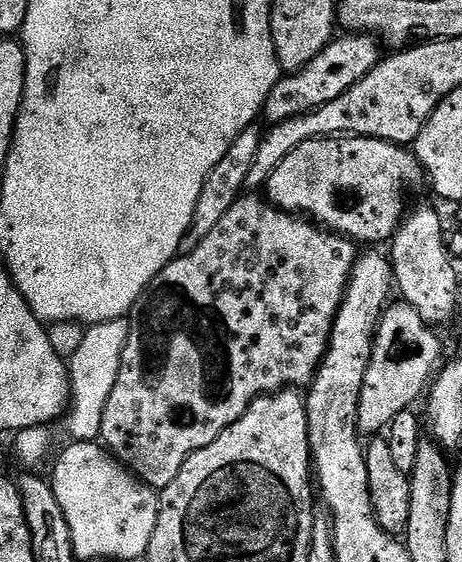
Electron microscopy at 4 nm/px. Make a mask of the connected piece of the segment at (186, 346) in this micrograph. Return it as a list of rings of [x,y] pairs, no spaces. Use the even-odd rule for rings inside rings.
[[[261,195],[239,196],[232,210],[228,210],[228,214],[224,214],[224,218],[220,218],[220,222],[212,226],[212,231],[198,243],[196,250],[175,256],[167,268],[160,270],[160,274],[156,274],[154,281],[146,287],[144,294],[138,300],[137,310],[130,313],[128,317],[130,333],[120,362],[120,374],[104,406],[100,440],[106,451],[117,458],[125,468],[130,469],[143,484],[147,484],[149,488],[161,490],[170,485],[172,478],[176,478],[176,474],[180,474],[180,466],[193,452],[204,450],[204,446],[216,442],[216,438],[223,430],[232,426],[232,422],[236,422],[246,413],[252,401],[260,396],[283,390],[305,389],[314,381],[318,367],[322,365],[322,360],[326,357],[326,348],[330,345],[330,335],[334,329],[334,319],[346,296],[346,288],[350,285],[350,275],[359,255],[359,249],[353,240],[331,234],[327,229],[301,215],[283,212],[281,208],[274,207]],[[174,328],[178,331],[178,348],[182,352],[174,352]]]

